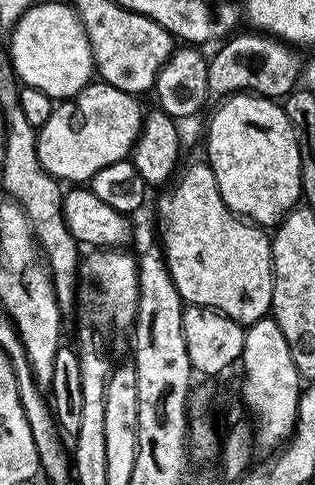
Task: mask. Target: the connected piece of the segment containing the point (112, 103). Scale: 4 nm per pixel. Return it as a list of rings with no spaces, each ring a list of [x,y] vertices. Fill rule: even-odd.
[[[100,79],[83,87],[76,97],[65,99],[54,108],[51,119],[43,123],[37,130],[37,150],[39,151],[39,163],[52,177],[56,177],[62,183],[89,183],[93,176],[103,167],[111,163],[119,163],[126,160],[133,152],[133,144],[136,143],[141,133],[143,120],[143,108],[136,96],[127,91],[119,91],[119,87],[111,87]]]

